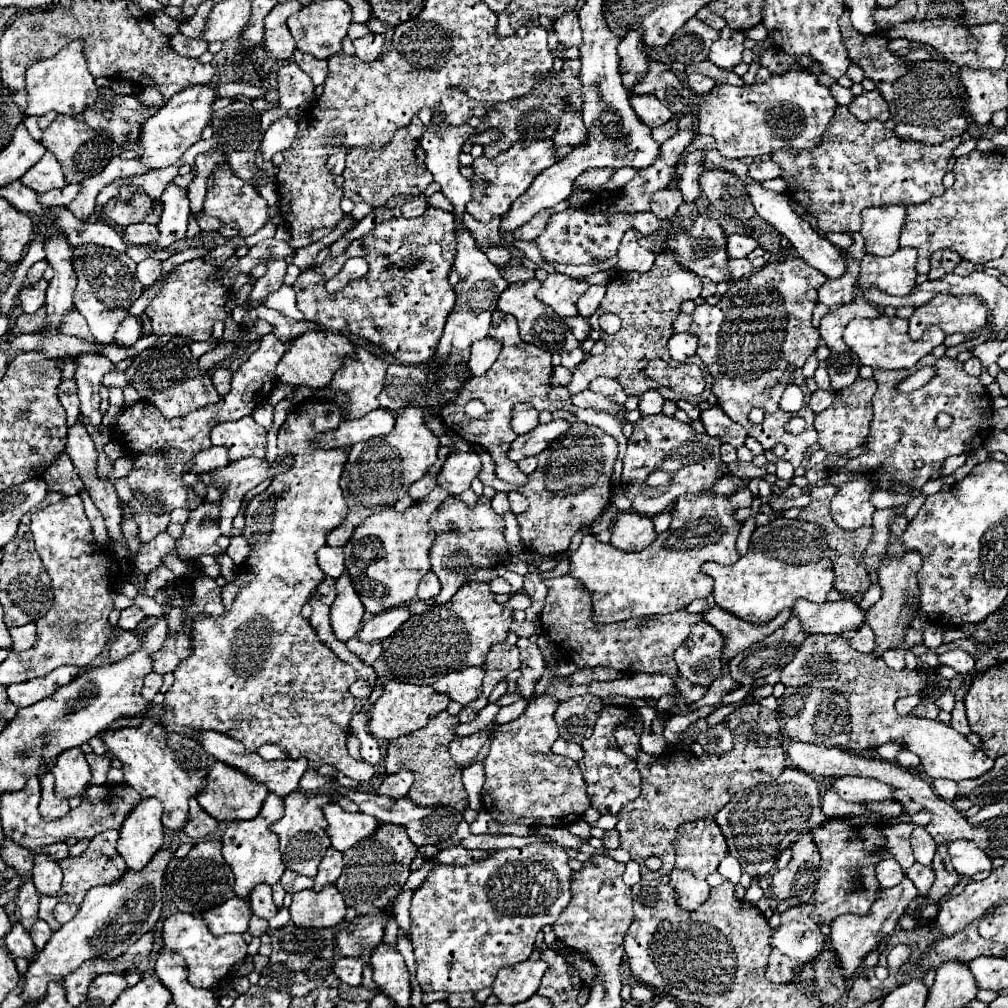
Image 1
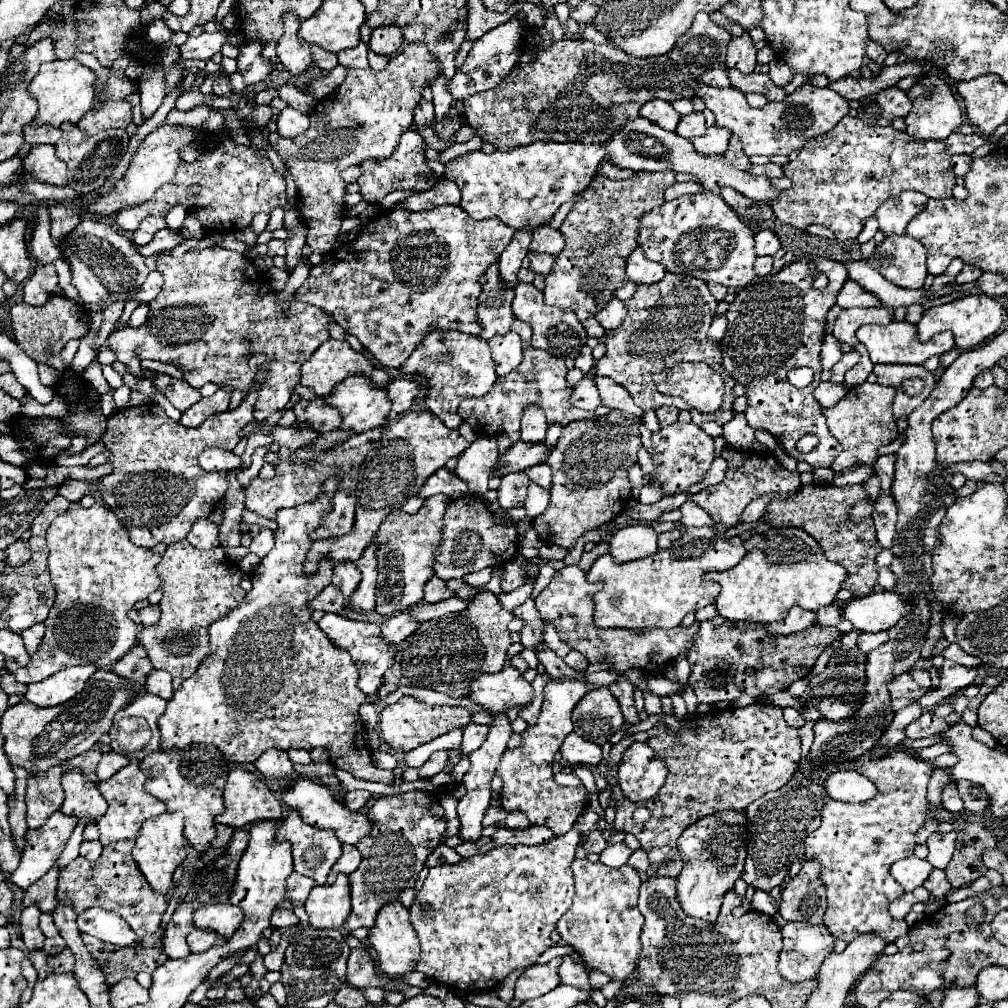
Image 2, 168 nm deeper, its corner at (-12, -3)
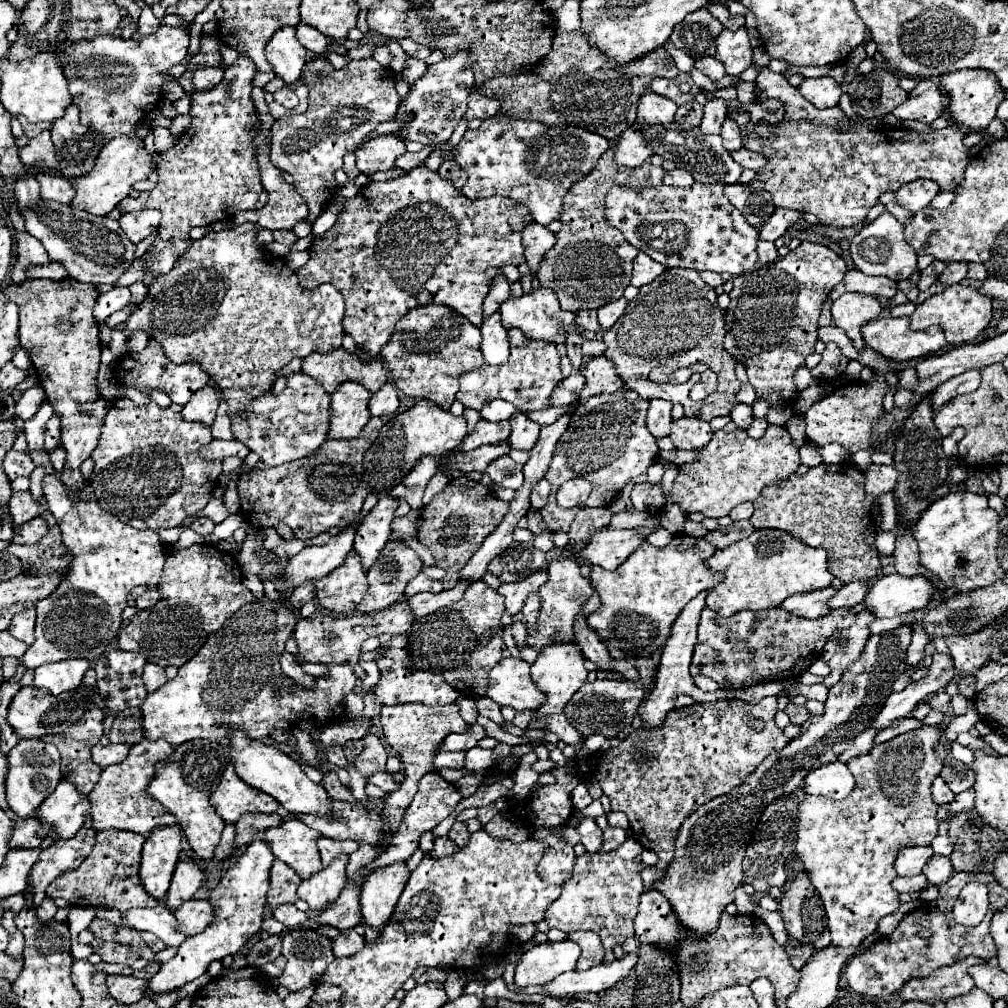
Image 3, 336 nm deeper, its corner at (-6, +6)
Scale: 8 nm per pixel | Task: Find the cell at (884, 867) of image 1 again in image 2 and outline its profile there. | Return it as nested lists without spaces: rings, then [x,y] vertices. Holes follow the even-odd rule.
[[[917,856],[903,858],[891,866],[893,878],[905,888],[905,892],[911,892],[917,886],[921,886],[927,880],[927,876],[931,874],[931,870],[933,870],[933,866],[927,860],[921,860]]]

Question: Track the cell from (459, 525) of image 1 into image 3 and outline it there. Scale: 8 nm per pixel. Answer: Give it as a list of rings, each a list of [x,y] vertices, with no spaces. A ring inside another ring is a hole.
[[[467,477],[451,479],[447,489],[435,495],[431,503],[423,507],[423,523],[419,527],[417,539],[431,549],[437,565],[447,571],[443,583],[455,583],[457,573],[471,559],[477,547],[481,547],[481,543],[495,531],[495,527],[503,521],[507,511],[509,503],[499,501],[491,489]]]

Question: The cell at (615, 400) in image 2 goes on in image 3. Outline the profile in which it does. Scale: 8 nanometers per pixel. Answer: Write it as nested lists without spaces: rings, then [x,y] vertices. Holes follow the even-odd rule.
[[[603,355],[593,357],[587,367],[583,369],[583,375],[587,379],[585,389],[581,391],[579,401],[587,401],[593,395],[601,395],[601,393],[613,393],[623,389],[623,383],[619,379],[619,375],[615,373],[613,363],[609,363]]]

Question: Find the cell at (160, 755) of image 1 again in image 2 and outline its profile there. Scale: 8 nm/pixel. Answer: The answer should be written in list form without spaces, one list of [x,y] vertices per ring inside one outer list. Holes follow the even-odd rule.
[[[211,746],[209,750],[183,750],[175,754],[167,752],[153,752],[141,760],[141,770],[147,776],[145,790],[167,804],[167,812],[181,810],[185,814],[185,838],[197,852],[207,852],[211,842],[215,840],[215,816],[223,812],[223,786],[231,764],[223,756],[221,750]]]

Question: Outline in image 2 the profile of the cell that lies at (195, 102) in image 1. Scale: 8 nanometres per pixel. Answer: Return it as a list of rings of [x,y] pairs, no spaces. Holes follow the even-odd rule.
[[[159,126],[157,130],[149,132],[145,136],[145,140],[141,142],[141,146],[135,150],[129,168],[125,170],[125,174],[121,176],[121,180],[117,180],[117,184],[103,196],[99,196],[97,200],[83,204],[81,208],[89,214],[95,216],[111,216],[123,208],[133,208],[143,204],[145,200],[151,200],[151,196],[157,192],[157,188],[161,188],[163,184],[167,184],[173,174],[177,164],[181,162],[181,148],[187,146],[193,140],[193,134],[185,128],[185,126]]]

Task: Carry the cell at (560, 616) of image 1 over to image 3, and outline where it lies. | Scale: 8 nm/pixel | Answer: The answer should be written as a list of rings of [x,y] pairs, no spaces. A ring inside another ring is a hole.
[[[573,555],[563,557],[563,559],[553,559],[547,567],[547,575],[549,575],[547,583],[539,587],[541,611],[537,617],[537,631],[527,637],[527,645],[535,649],[547,647],[551,643],[573,643],[575,641],[575,631],[573,631],[575,617],[581,613],[581,607],[593,595],[593,587],[589,579],[581,575],[579,563]]]

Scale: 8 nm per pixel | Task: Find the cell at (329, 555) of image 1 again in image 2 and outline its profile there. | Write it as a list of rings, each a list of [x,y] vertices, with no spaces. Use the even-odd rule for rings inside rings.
[[[353,562],[333,566],[331,584],[341,590],[341,594],[345,596],[345,608],[349,608],[351,606],[351,592],[355,592],[355,588],[359,586],[359,568]]]

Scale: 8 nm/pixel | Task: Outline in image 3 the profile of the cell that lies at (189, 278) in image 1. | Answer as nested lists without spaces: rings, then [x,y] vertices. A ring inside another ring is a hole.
[[[245,223],[245,225],[239,225],[231,231],[219,231],[219,233],[207,233],[205,237],[201,239],[191,239],[191,245],[185,249],[185,253],[181,255],[179,259],[179,265],[175,265],[169,273],[165,275],[153,275],[153,283],[149,285],[149,293],[145,297],[145,301],[131,313],[131,317],[123,323],[123,333],[127,339],[131,339],[133,333],[137,331],[145,331],[149,339],[155,339],[165,357],[177,365],[183,365],[183,363],[197,363],[201,365],[201,369],[217,383],[217,389],[221,391],[221,399],[229,401],[229,415],[235,417],[239,411],[245,411],[245,407],[249,403],[253,403],[253,399],[257,399],[259,395],[265,395],[271,391],[273,387],[273,381],[275,381],[275,375],[283,369],[283,365],[287,365],[291,359],[299,357],[307,357],[309,353],[313,351],[319,351],[319,353],[327,353],[335,347],[341,345],[341,337],[343,337],[343,327],[341,327],[341,319],[343,319],[343,311],[345,311],[345,305],[343,305],[343,297],[337,293],[337,289],[333,285],[321,285],[317,289],[299,289],[297,285],[297,275],[295,271],[287,269],[285,261],[281,257],[275,257],[271,255],[267,249],[259,249],[255,245],[255,231],[253,231],[253,225],[251,223]]]

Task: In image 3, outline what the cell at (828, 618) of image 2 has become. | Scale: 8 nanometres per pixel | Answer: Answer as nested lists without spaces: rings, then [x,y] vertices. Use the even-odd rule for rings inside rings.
[[[853,581],[849,585],[843,585],[831,599],[829,599],[829,607],[831,609],[839,609],[839,607],[853,607],[857,603],[861,603],[861,599],[865,597],[867,589],[869,589],[869,581]]]

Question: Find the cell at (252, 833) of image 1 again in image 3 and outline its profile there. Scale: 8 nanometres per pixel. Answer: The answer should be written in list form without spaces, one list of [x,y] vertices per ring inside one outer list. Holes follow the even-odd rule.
[[[255,839],[251,845],[247,845],[243,855],[237,859],[237,863],[231,869],[227,869],[219,885],[211,891],[209,901],[213,901],[213,907],[215,907],[213,923],[203,933],[187,937],[179,945],[177,955],[171,961],[161,965],[159,973],[147,981],[149,983],[145,987],[147,997],[181,989],[185,983],[201,977],[207,971],[211,961],[239,953],[241,947],[247,943],[247,939],[259,933],[261,921],[263,921],[261,917],[263,907],[267,903],[265,895],[269,889],[269,873],[271,873],[273,861],[275,861],[275,855],[271,853],[271,847],[265,839]]]

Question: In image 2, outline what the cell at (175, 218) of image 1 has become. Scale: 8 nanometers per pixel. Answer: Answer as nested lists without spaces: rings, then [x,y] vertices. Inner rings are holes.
[[[165,228],[165,230],[161,230],[147,246],[137,248],[137,250],[139,250],[143,256],[153,256],[153,254],[157,254],[157,252],[161,252],[161,250],[175,248],[175,246],[181,244],[181,242],[185,242],[185,238],[183,238],[181,234],[173,234],[173,232],[169,232],[169,228]]]

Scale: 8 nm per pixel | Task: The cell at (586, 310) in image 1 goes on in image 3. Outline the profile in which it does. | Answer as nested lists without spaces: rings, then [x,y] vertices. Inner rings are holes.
[[[617,299],[617,301],[613,301],[613,303],[605,303],[597,313],[599,313],[599,323],[601,323],[601,327],[603,329],[609,329],[619,317],[621,317],[621,313],[623,313],[623,309],[625,309],[625,305],[627,305],[627,299]]]

